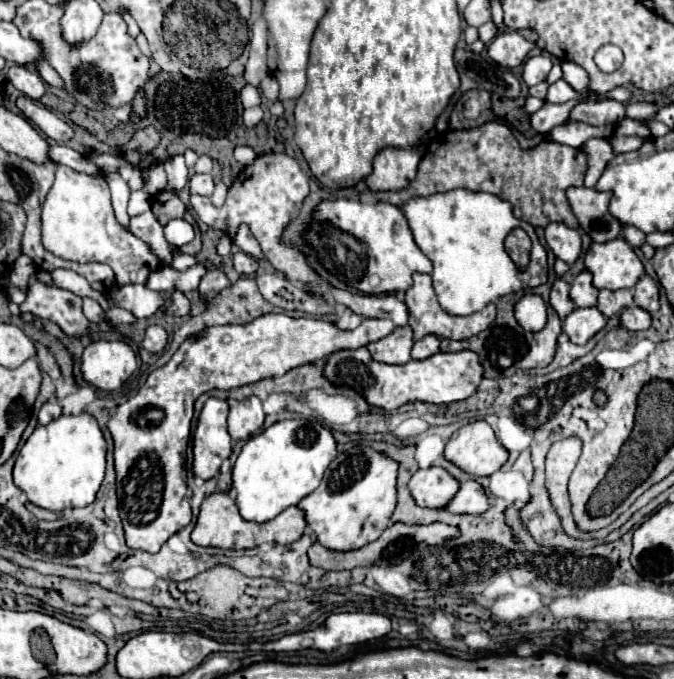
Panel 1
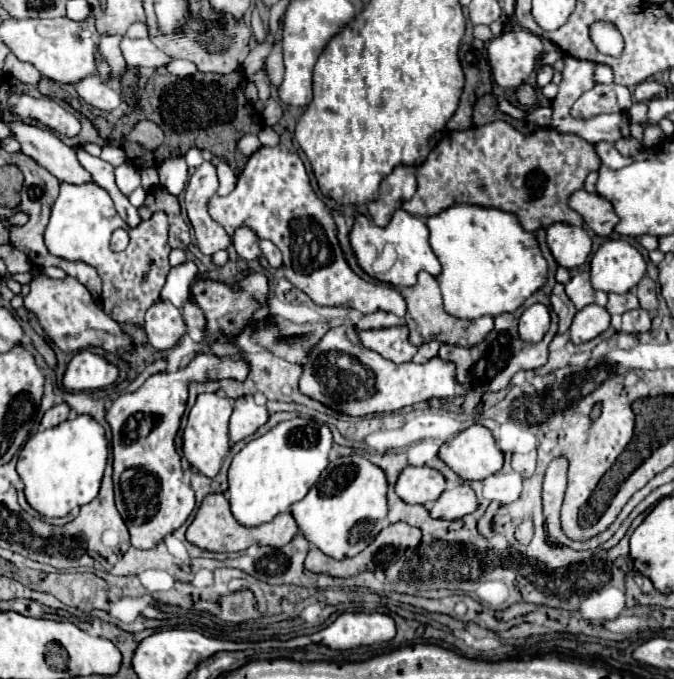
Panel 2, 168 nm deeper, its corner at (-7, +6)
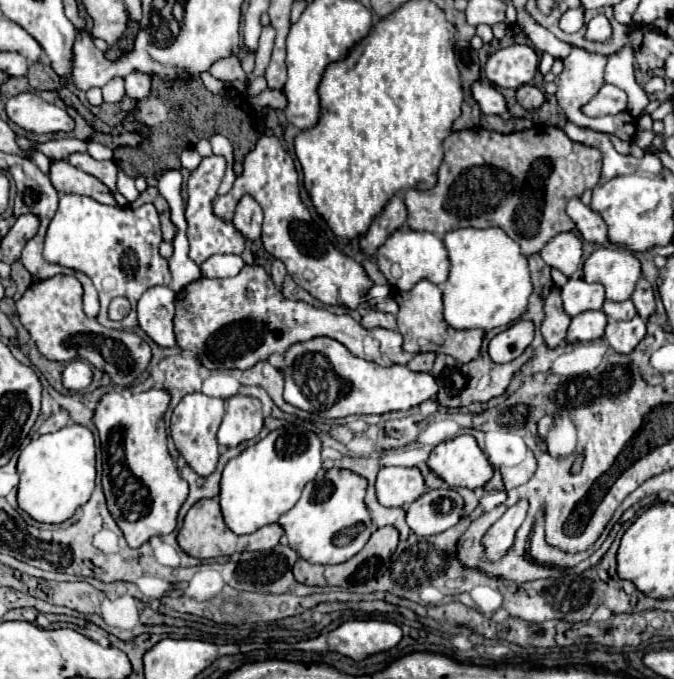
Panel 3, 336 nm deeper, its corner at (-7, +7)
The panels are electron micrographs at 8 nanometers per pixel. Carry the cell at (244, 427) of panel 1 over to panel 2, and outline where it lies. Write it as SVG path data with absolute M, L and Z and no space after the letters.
M251 395L239 397L235 401L235 409L233 409L233 415L229 421L231 443L251 437L261 425L267 423L267 419L269 419L269 413L267 413L265 405L257 405Z

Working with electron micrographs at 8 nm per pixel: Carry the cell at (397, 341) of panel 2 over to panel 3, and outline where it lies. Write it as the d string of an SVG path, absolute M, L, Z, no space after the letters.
M245 264L233 278L199 278L175 300L175 338L183 352L193 352L209 370L247 370L259 360L285 352L285 348L317 336L341 342L359 358L383 366L407 364L413 354L401 348L401 334L395 330L367 330L351 316L337 316L323 308L313 308L301 300L289 300L273 284L271 276L259 264Z

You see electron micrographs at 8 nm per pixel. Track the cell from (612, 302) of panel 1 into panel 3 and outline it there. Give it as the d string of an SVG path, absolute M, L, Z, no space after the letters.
M625 300L625 302L605 302L603 304L603 312L613 318L613 320L631 320L637 312L635 312L635 306L631 300Z

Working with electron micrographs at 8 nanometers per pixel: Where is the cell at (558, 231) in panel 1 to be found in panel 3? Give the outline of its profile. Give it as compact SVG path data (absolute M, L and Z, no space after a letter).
M561 232L545 244L545 248L541 250L541 258L547 266L557 268L565 276L571 276L579 268L583 258L581 240L573 232Z

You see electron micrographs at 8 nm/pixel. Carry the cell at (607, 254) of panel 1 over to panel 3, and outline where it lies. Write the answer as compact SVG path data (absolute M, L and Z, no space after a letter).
M595 248L583 264L583 280L603 284L605 298L611 302L629 300L639 278L639 260L623 248Z

